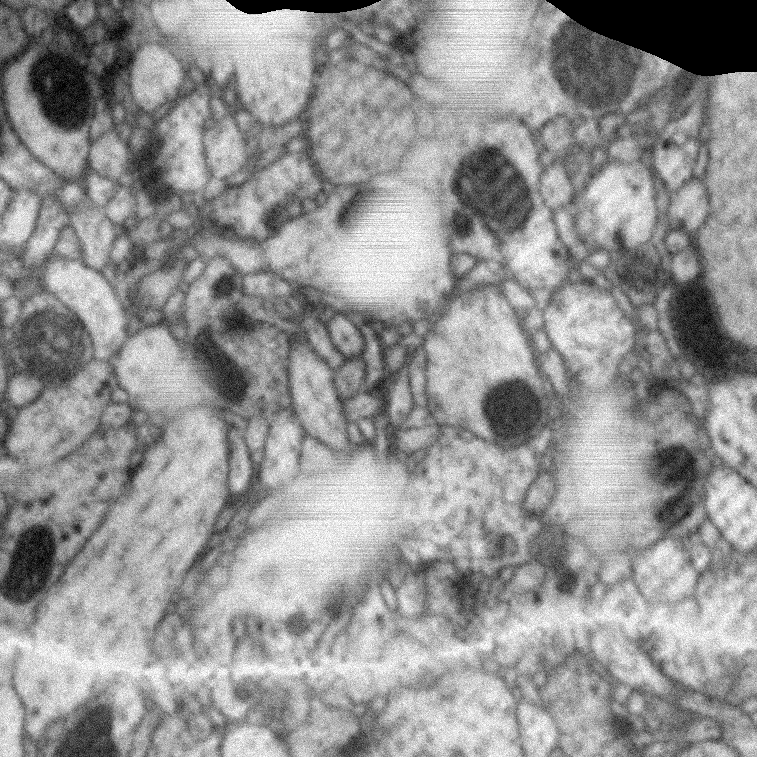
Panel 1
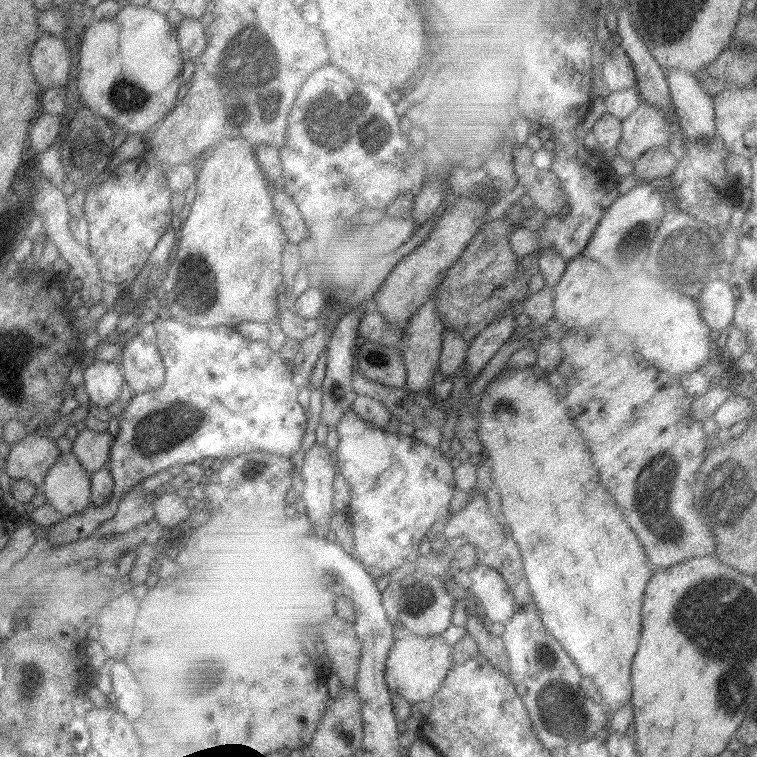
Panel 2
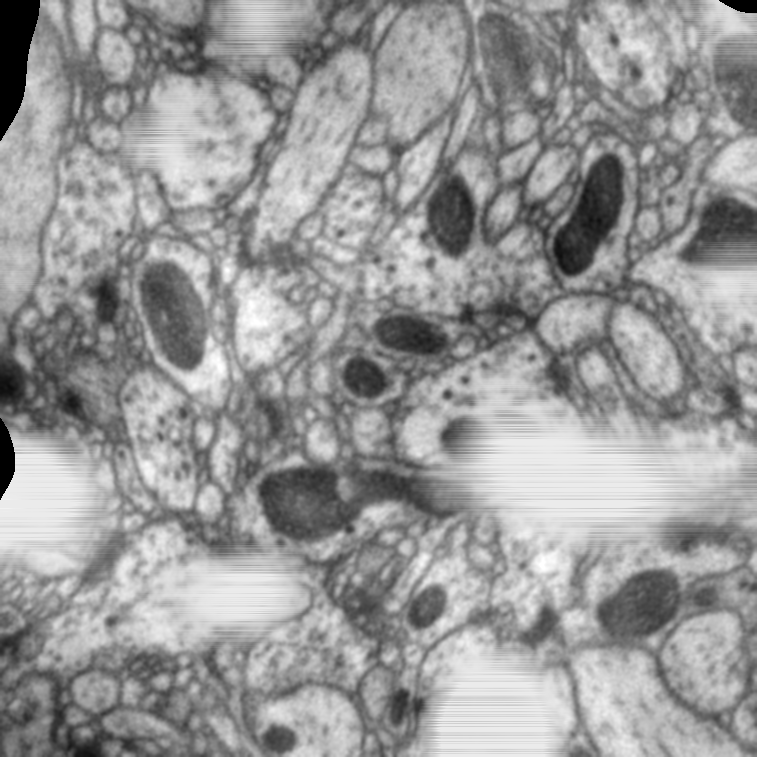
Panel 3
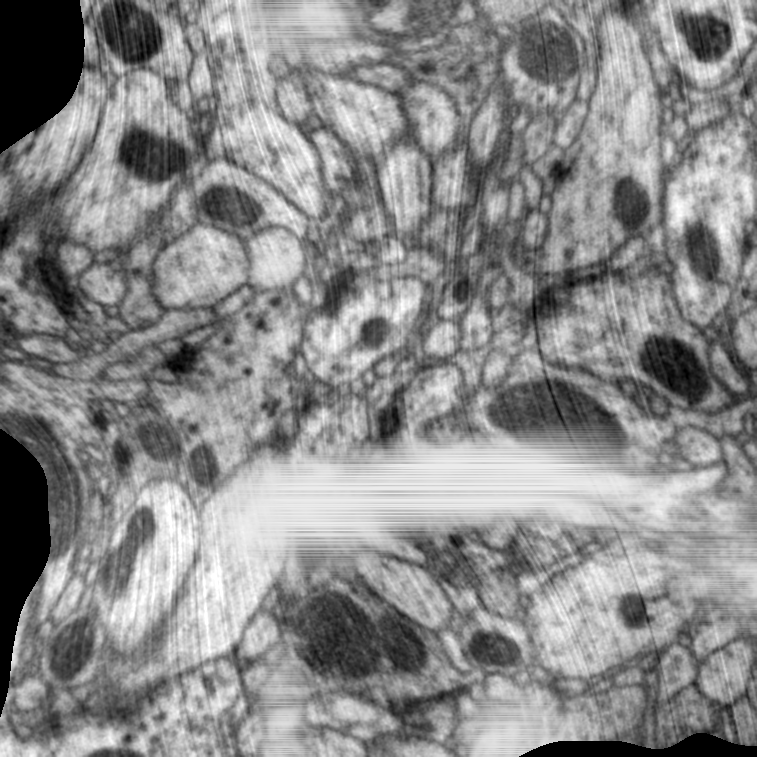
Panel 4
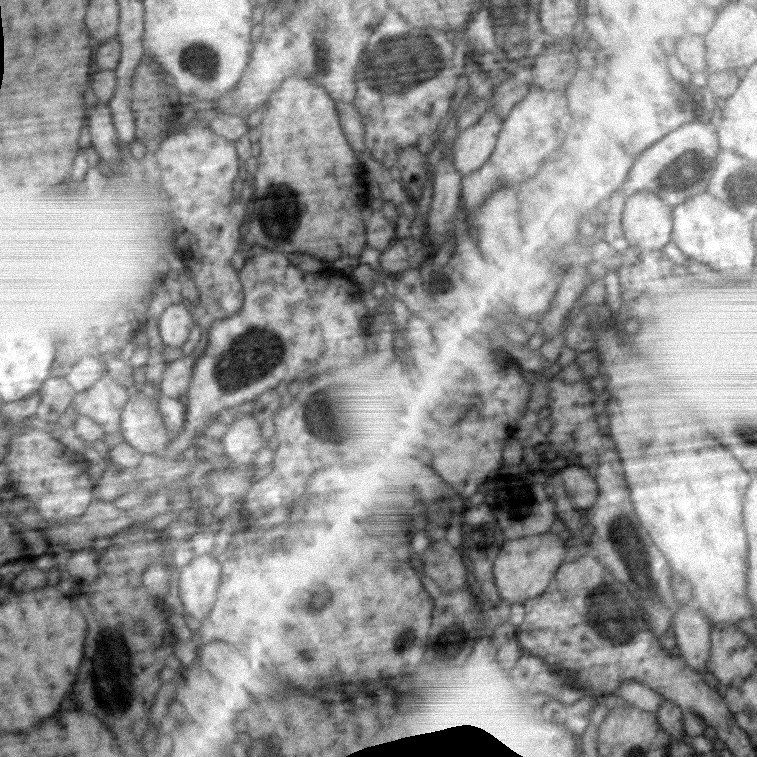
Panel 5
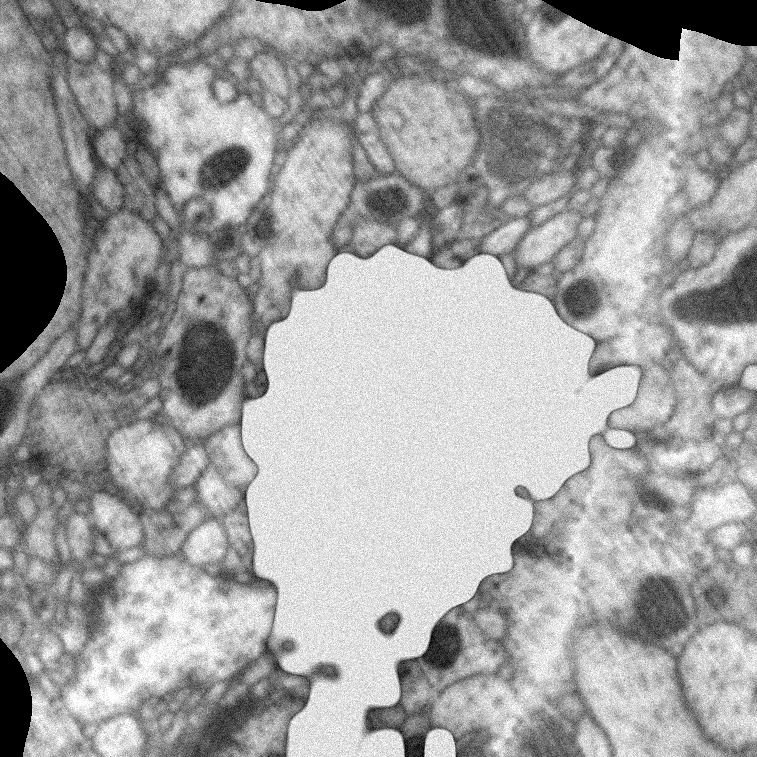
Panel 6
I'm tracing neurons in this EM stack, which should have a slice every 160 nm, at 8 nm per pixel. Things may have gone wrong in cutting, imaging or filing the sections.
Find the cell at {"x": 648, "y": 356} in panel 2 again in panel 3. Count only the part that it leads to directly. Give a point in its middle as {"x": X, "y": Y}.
{"x": 647, "y": 352}

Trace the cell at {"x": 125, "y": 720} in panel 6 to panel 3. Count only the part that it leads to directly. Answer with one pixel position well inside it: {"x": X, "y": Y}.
{"x": 95, "y": 691}

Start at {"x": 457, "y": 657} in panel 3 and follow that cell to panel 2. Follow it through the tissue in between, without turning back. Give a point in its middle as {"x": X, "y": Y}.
{"x": 416, "y": 665}

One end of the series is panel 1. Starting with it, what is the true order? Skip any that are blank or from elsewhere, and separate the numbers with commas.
1, 2, 5, 4, 6, 3

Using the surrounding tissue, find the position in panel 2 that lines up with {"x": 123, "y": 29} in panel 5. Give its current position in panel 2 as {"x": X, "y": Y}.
{"x": 67, "y": 69}

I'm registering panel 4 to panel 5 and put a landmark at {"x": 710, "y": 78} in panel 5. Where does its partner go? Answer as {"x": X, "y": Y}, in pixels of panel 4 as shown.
{"x": 190, "y": 97}

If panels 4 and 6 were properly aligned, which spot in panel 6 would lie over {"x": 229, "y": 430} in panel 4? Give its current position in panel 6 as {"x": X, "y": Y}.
{"x": 637, "y": 567}

